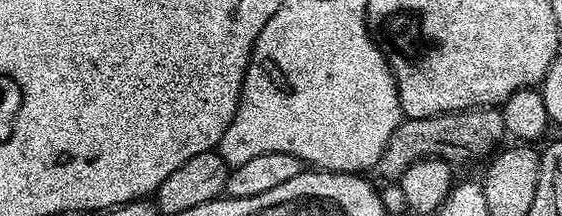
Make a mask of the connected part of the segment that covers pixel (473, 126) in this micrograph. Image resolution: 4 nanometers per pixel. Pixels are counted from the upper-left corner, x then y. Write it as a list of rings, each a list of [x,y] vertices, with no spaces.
[[[496,106],[474,107],[472,111],[446,111],[422,119],[405,119],[395,133],[391,133],[383,153],[377,157],[375,171],[385,179],[397,181],[420,159],[445,159],[454,165],[469,163],[472,159],[485,161],[502,146],[501,138],[506,138],[506,135],[505,122]]]

